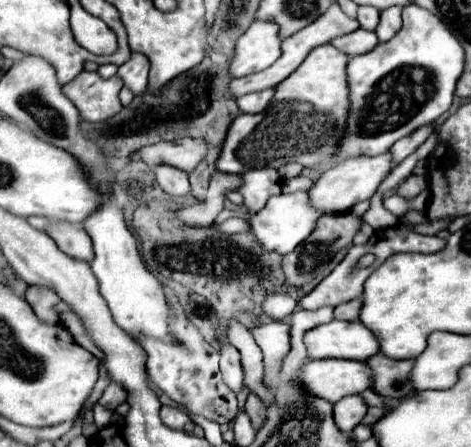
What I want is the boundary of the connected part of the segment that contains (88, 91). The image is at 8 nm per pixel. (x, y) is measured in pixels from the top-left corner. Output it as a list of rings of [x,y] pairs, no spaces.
[[[81,71],[71,83],[63,85],[63,93],[79,109],[81,117],[91,123],[105,121],[121,111],[119,89],[123,81],[115,75],[101,79],[97,73]]]

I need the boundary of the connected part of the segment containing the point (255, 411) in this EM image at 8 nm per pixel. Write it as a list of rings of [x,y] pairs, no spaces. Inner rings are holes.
[[[250,393],[245,404],[245,410],[247,411],[253,429],[259,431],[266,420],[266,406],[261,403],[262,401],[253,393]]]

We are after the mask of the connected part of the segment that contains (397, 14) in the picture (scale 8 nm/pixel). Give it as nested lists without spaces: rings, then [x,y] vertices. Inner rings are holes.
[[[400,6],[389,7],[389,9],[381,11],[381,21],[379,21],[377,29],[375,29],[381,43],[389,41],[401,29],[401,13],[402,7]]]

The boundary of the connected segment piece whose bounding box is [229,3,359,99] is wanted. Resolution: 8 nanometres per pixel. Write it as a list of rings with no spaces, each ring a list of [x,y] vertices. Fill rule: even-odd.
[[[331,3],[331,7],[327,9],[327,13],[323,13],[323,15],[317,17],[313,23],[309,23],[307,27],[303,27],[301,31],[297,31],[295,35],[291,35],[291,37],[287,37],[287,39],[283,41],[283,55],[281,55],[281,57],[279,57],[271,67],[267,67],[265,71],[259,71],[259,73],[247,75],[247,77],[233,79],[233,81],[229,83],[229,93],[231,93],[235,99],[239,99],[239,97],[243,97],[243,95],[247,95],[247,93],[263,91],[263,89],[275,87],[277,83],[281,83],[287,75],[291,75],[291,73],[293,73],[293,71],[303,63],[303,59],[307,57],[307,53],[309,53],[311,49],[315,49],[317,45],[329,43],[333,37],[339,37],[339,35],[351,33],[351,31],[355,31],[355,29],[359,29],[359,21],[349,19],[349,17],[339,9],[337,3]]]

